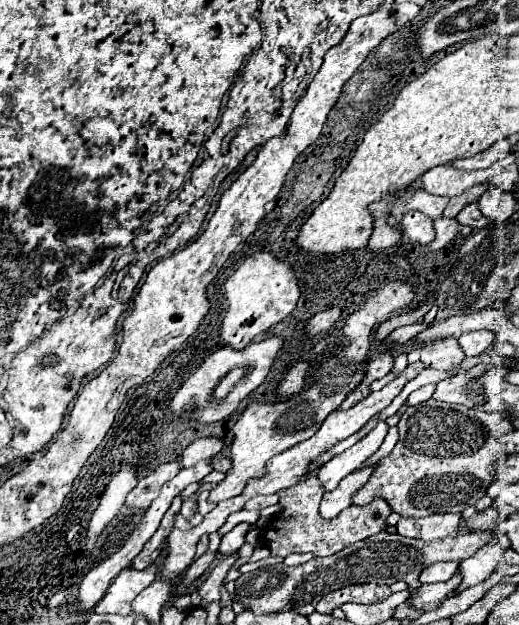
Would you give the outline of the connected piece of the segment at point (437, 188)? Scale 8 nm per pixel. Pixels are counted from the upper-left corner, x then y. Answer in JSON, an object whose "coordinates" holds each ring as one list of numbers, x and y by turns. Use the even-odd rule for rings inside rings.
{"coordinates":[[443,164,427,170,421,176,421,180,423,180,423,188,429,194,451,198,451,196,463,194,465,190,477,184,487,182,495,174,497,174,497,166,491,166,487,170,457,170,451,164]]}

